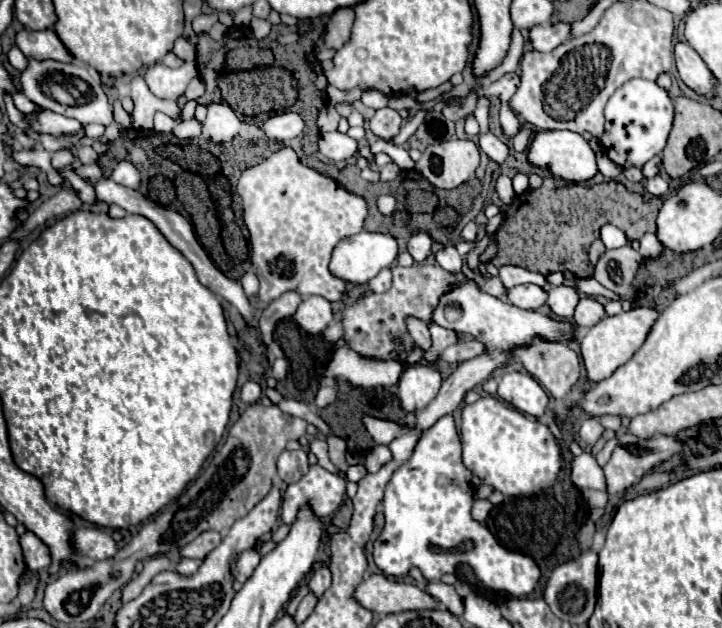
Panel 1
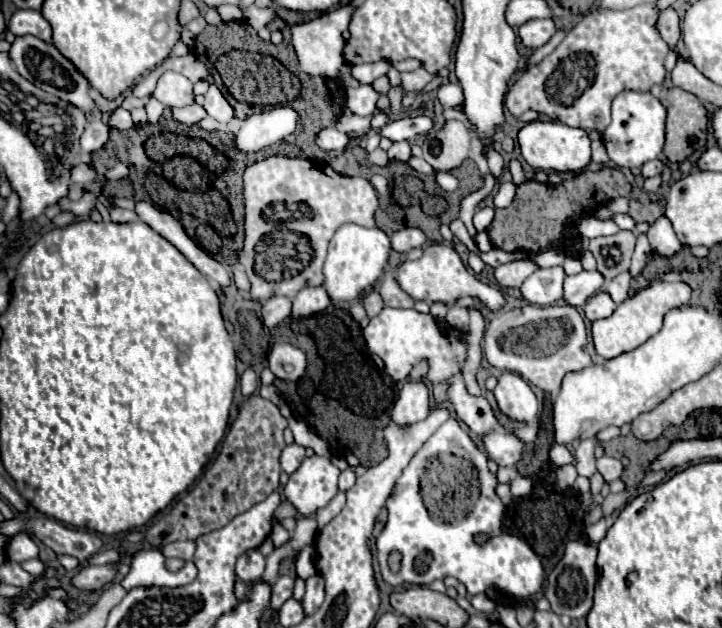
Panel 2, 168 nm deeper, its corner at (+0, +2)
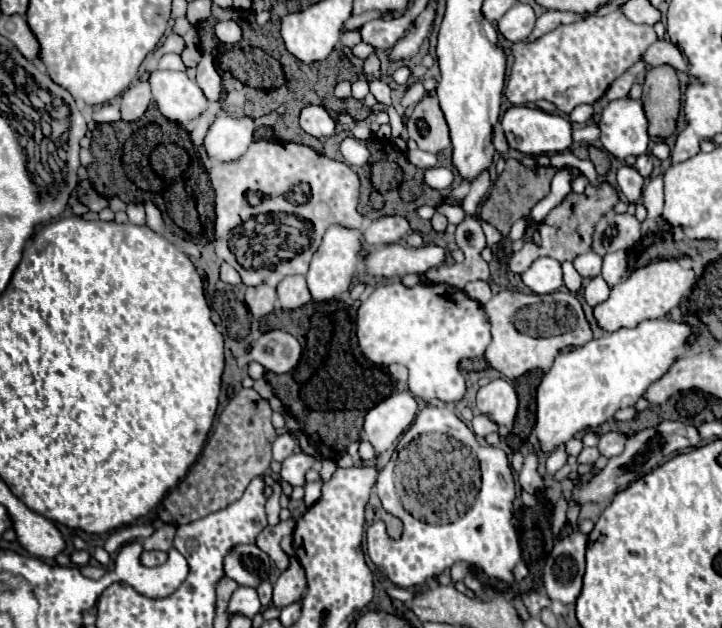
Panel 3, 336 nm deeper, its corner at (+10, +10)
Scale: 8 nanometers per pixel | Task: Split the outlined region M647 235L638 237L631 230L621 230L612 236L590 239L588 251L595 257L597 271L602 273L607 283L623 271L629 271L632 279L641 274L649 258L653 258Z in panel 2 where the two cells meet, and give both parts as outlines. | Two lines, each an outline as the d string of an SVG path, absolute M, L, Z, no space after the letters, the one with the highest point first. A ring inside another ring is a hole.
M631 230L590 239L587 250L595 257L597 271L602 273L606 283L617 274L629 271L636 239L637 236Z
M641 234L636 239L636 245L630 261L629 272L632 279L641 274L643 269L648 268L646 265L649 258L653 258L653 252L651 250L647 235Z

